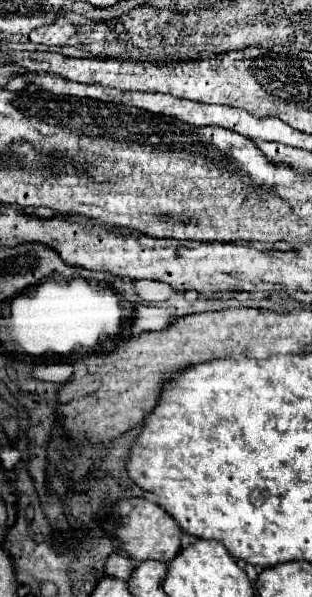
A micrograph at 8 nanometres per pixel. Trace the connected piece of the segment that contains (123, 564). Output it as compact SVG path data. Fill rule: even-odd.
M113 553L105 561L105 575L121 579L121 581L127 581L131 577L131 573L133 573L133 567L135 567L135 563L127 555Z

